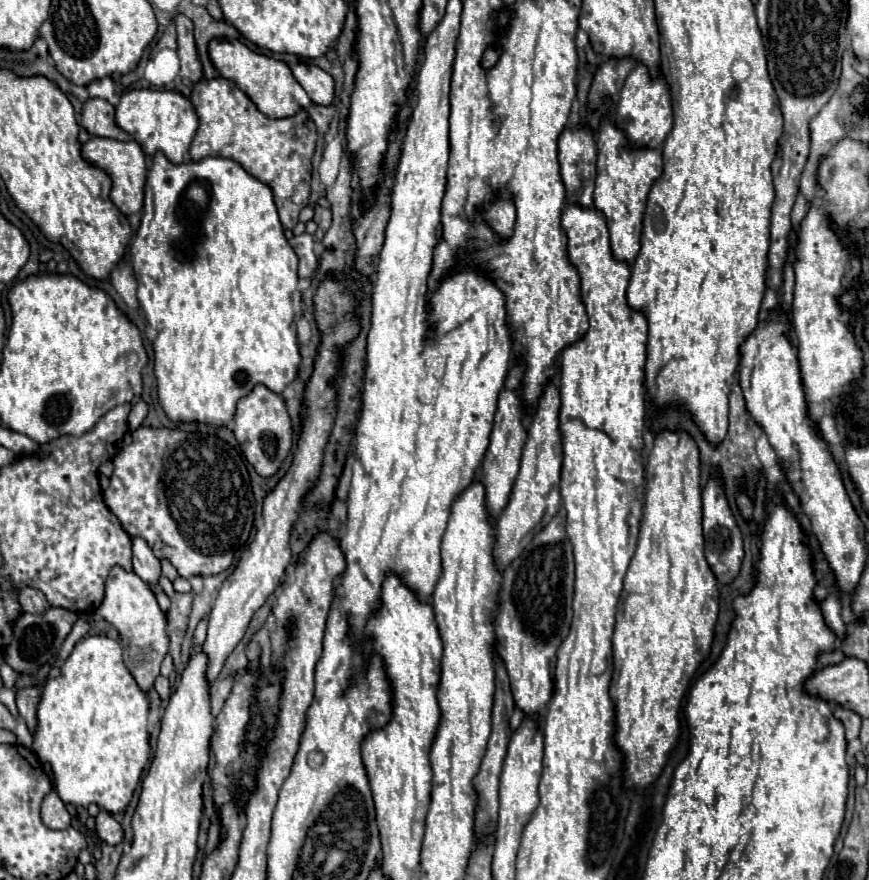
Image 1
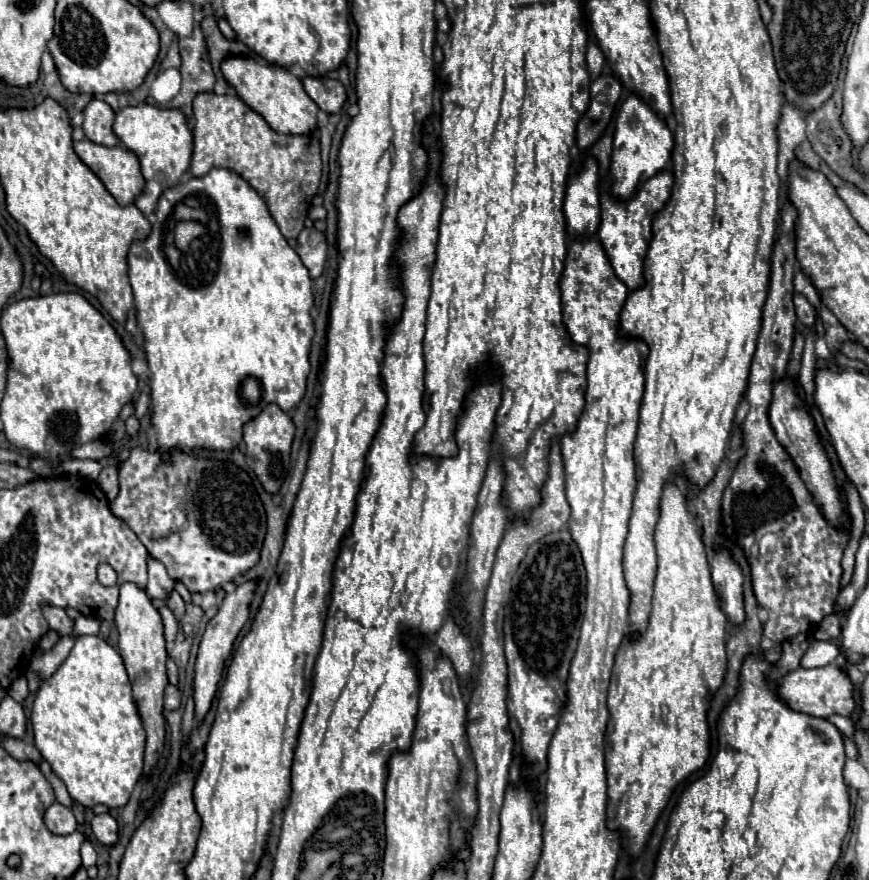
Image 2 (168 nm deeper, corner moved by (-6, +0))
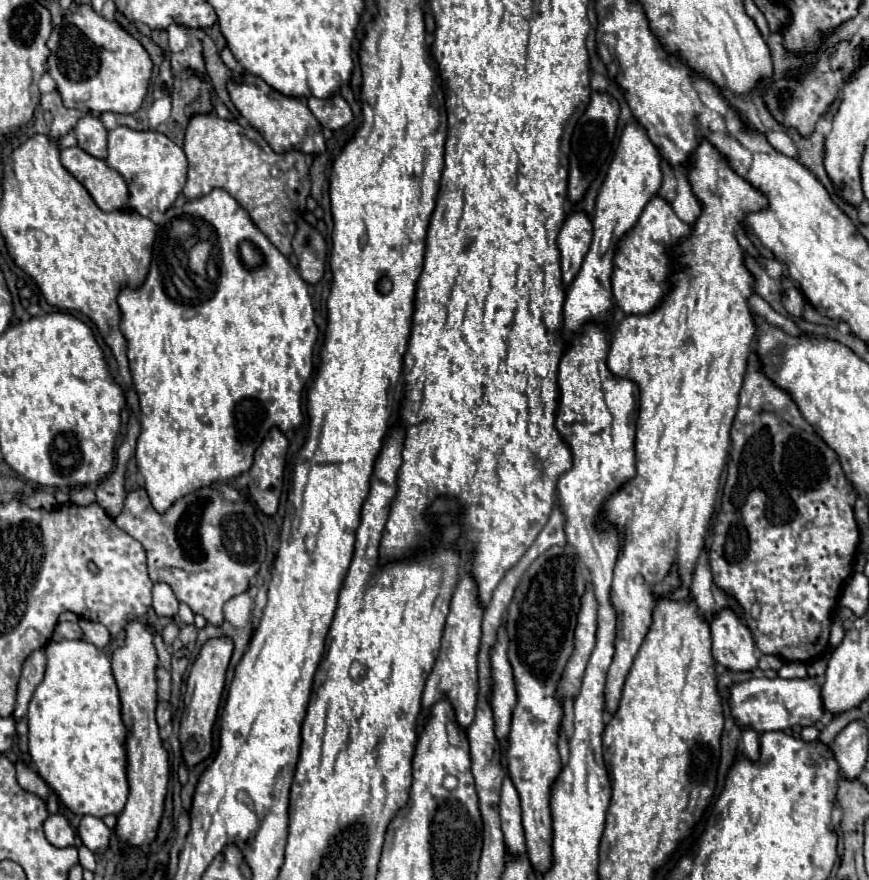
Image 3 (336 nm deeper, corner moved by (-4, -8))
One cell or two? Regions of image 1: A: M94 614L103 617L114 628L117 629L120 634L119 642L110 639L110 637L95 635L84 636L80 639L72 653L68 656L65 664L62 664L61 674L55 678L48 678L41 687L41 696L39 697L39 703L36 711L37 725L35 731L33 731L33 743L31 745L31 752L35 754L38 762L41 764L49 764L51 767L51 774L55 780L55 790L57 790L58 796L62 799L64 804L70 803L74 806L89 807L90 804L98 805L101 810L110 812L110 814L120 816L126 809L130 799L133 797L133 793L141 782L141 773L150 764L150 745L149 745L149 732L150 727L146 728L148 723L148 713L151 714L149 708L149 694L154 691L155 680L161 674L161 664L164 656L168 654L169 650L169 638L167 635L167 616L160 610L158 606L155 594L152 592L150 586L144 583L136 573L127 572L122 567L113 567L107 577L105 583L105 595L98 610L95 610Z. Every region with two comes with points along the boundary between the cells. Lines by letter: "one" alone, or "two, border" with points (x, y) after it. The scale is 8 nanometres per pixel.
A: two, border (120, 641), (125, 667), (137, 686), (148, 695)

